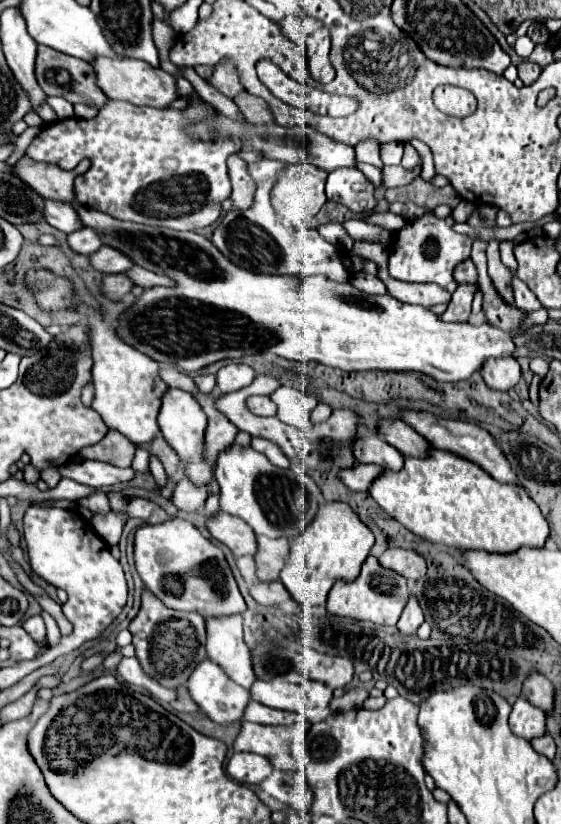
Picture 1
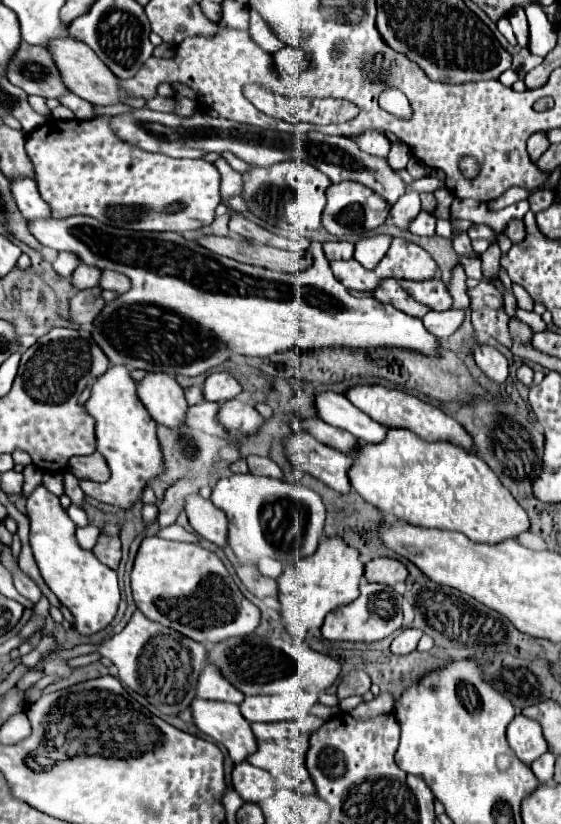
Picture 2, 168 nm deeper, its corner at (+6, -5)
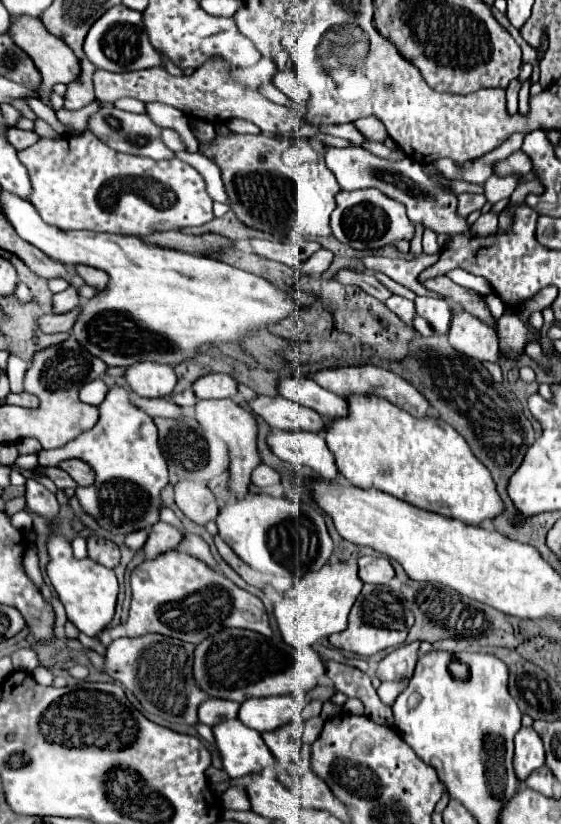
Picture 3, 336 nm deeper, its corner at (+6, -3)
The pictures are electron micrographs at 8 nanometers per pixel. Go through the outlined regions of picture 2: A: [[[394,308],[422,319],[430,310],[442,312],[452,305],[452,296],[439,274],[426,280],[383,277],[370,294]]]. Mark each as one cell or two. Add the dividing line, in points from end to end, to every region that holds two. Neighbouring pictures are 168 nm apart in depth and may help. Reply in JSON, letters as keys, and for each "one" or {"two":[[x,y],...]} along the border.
{"A":{"two":[[398,281],[410,295],[425,303],[431,309]]}}

